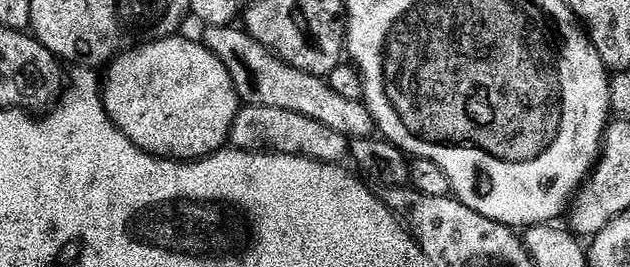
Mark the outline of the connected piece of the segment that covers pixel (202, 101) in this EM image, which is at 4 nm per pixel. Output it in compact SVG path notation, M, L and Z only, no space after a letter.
M177 36L154 37L108 63L109 75L103 78L105 110L137 146L150 152L185 156L188 150L220 147L239 109L237 90L227 68L208 46L173 37Z

